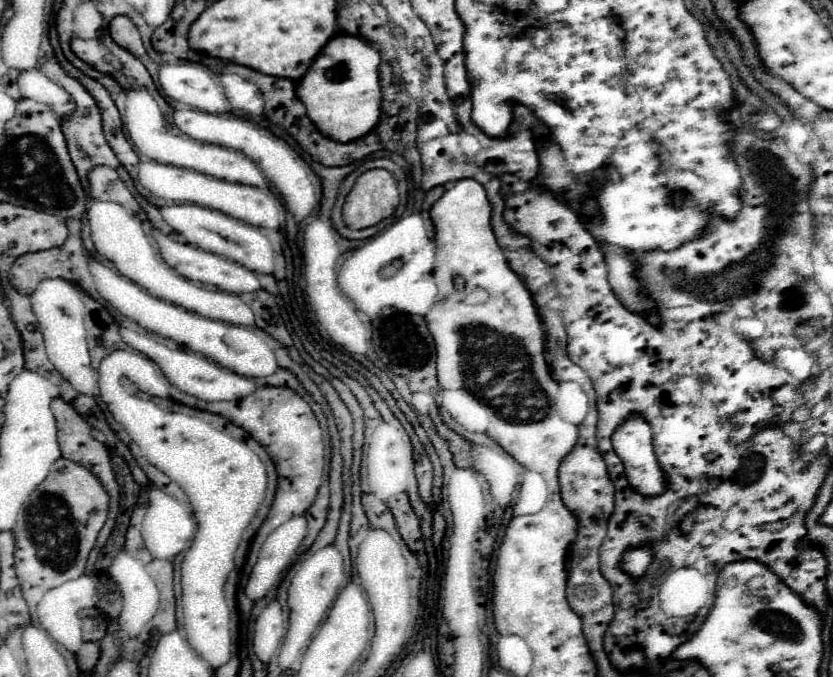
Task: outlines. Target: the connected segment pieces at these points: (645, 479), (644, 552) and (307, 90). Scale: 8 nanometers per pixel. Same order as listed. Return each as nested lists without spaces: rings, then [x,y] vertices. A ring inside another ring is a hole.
[[[633,415],[627,419],[615,431],[613,447],[623,459],[627,479],[635,491],[643,495],[659,495],[665,491],[665,479],[651,445],[651,427],[643,417]]]
[[[647,547],[627,551],[627,555],[623,557],[623,571],[627,571],[629,575],[641,577],[641,575],[645,575],[651,561],[653,561],[653,555],[651,555],[651,549],[647,549]]]
[[[335,35],[311,63],[307,75],[297,85],[297,97],[307,107],[309,119],[317,129],[339,143],[349,143],[371,133],[381,121],[381,83],[379,83],[379,51],[367,41],[353,35]]]

